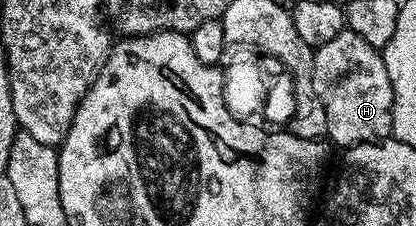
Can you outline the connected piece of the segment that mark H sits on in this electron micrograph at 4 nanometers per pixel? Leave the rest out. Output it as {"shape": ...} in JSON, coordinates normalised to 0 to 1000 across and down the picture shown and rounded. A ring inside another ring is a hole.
{"shape":[[[839,128],[808,146],[808,164],[788,181],[788,199],[757,221],[745,336],[755,420],[784,504],[784,597],[813,646],[813,659],[851,650],[858,633],[904,633],[940,593],[947,478],[942,358],[933,358],[933,305],[923,305],[916,221],[885,199],[875,164],[846,146]]]}

